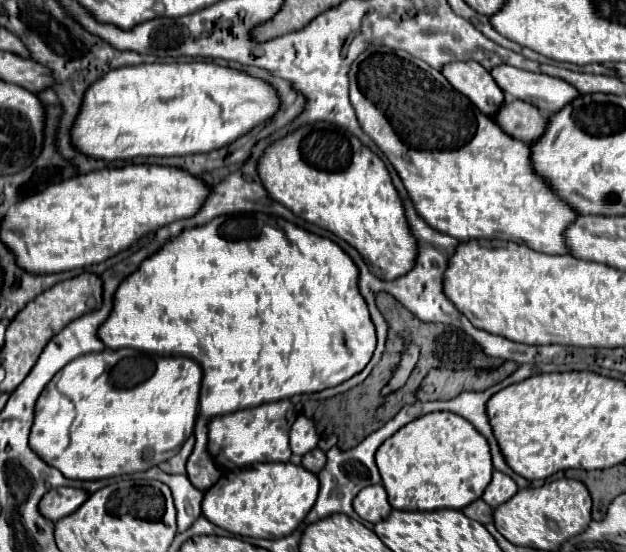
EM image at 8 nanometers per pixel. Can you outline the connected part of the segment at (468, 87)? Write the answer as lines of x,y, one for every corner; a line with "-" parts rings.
455,61
443,67
447,81
459,93
465,93
481,109
481,113
491,117
493,109
497,109
497,105
501,105
505,99
491,73
477,61

